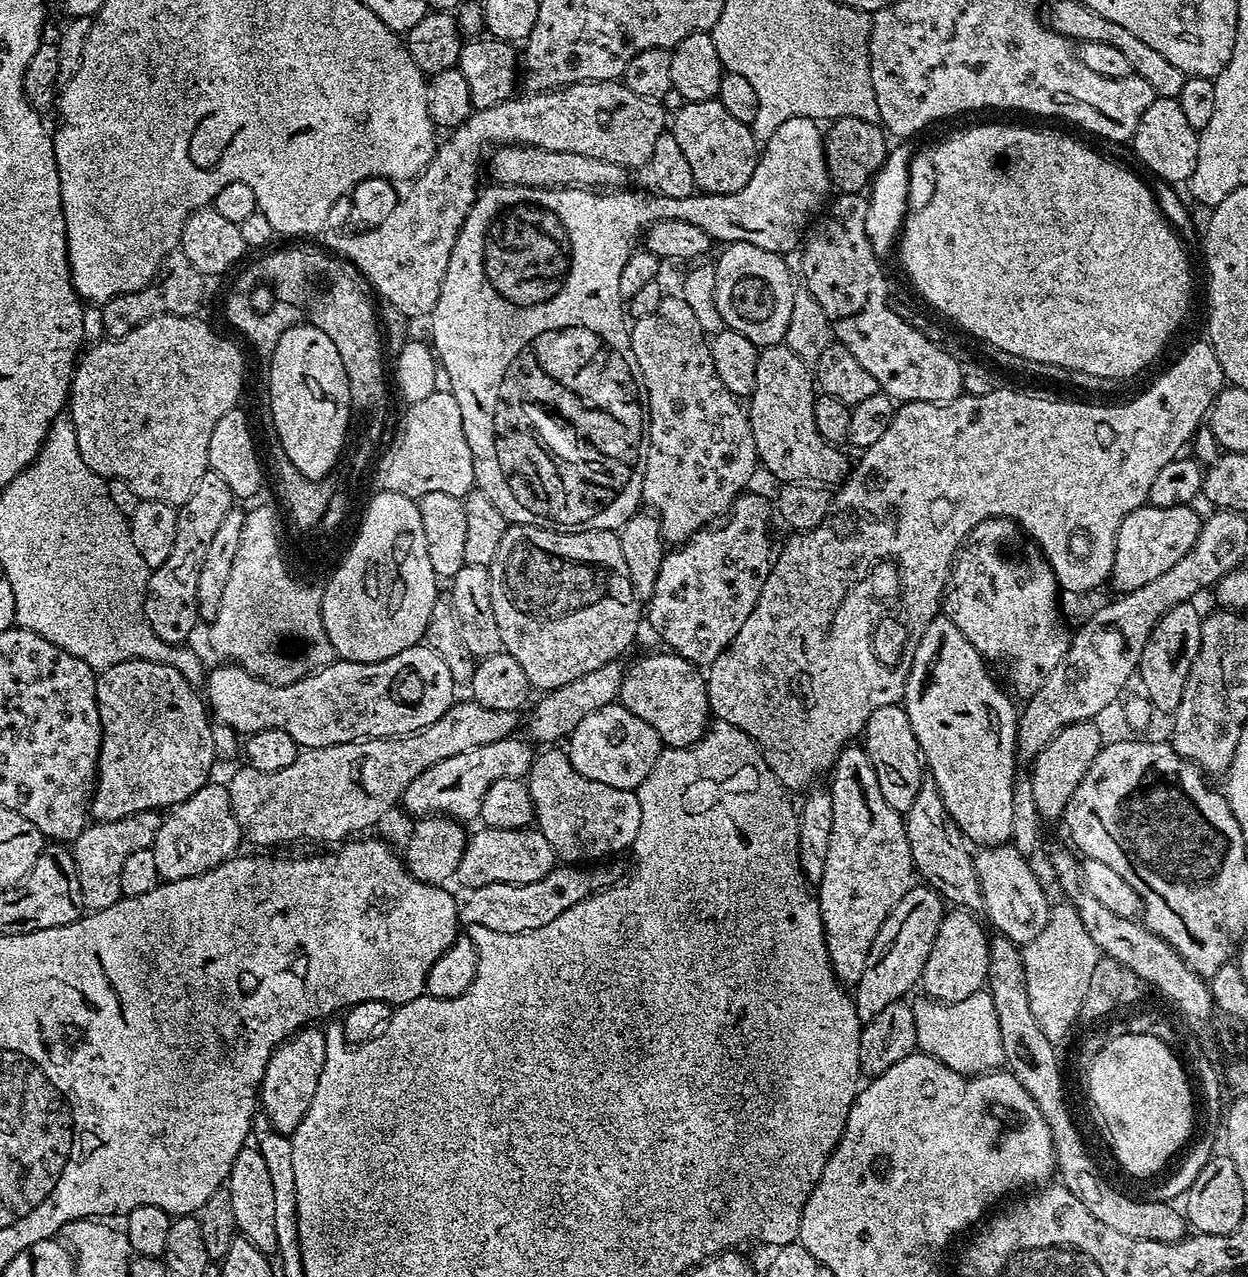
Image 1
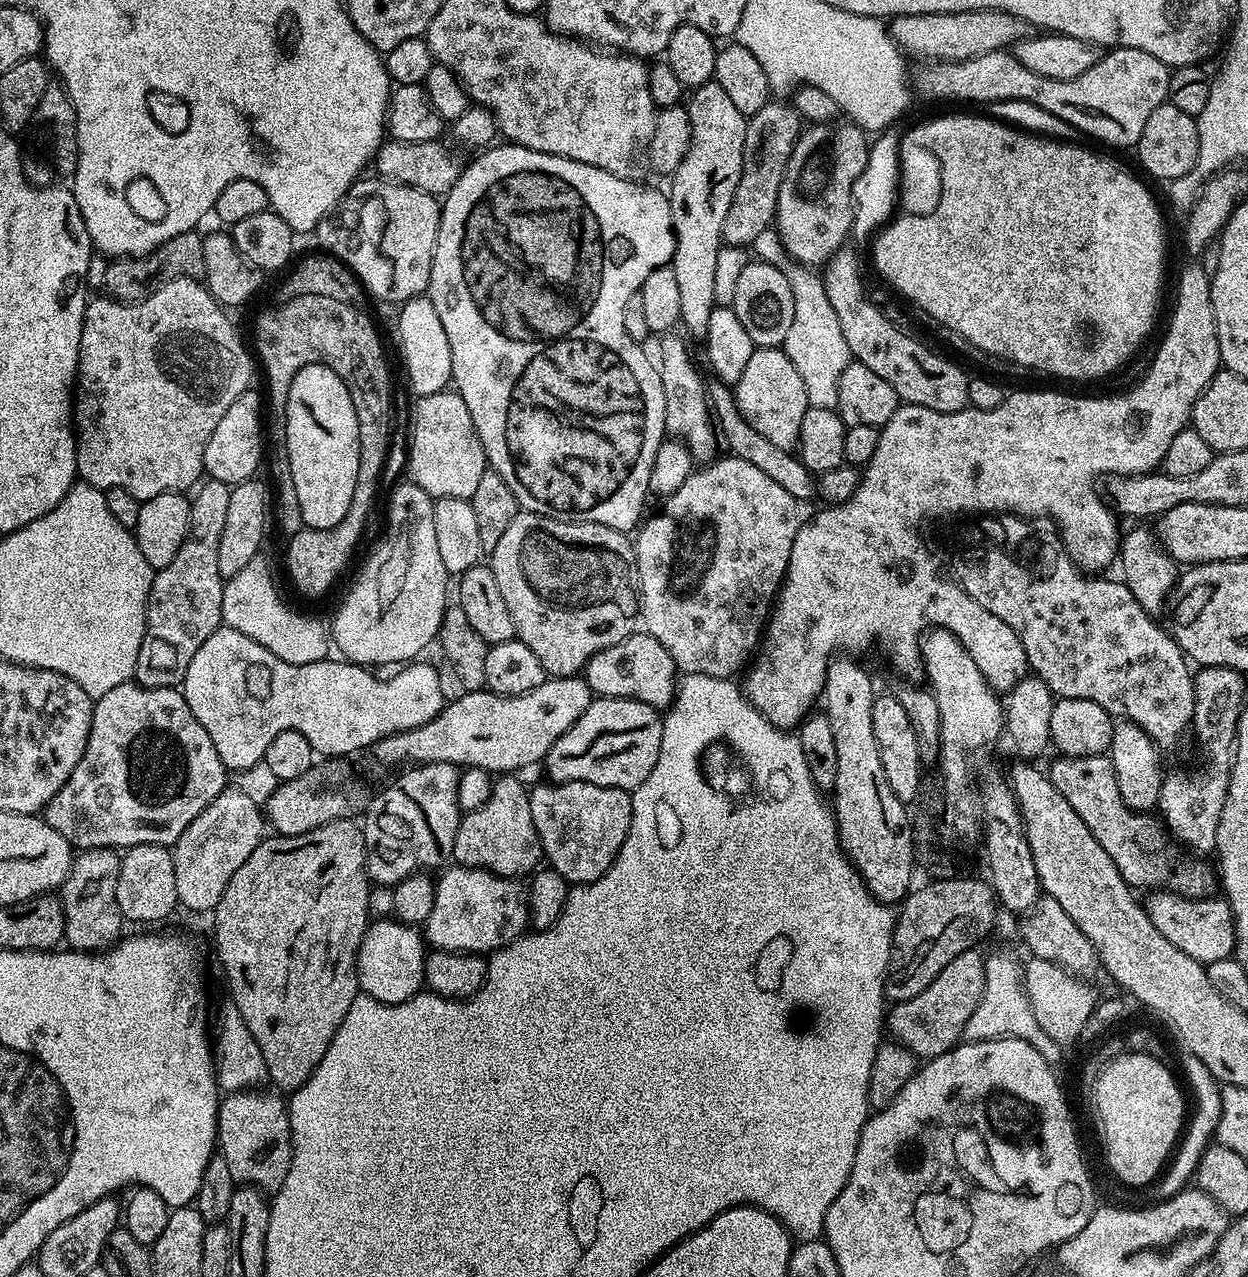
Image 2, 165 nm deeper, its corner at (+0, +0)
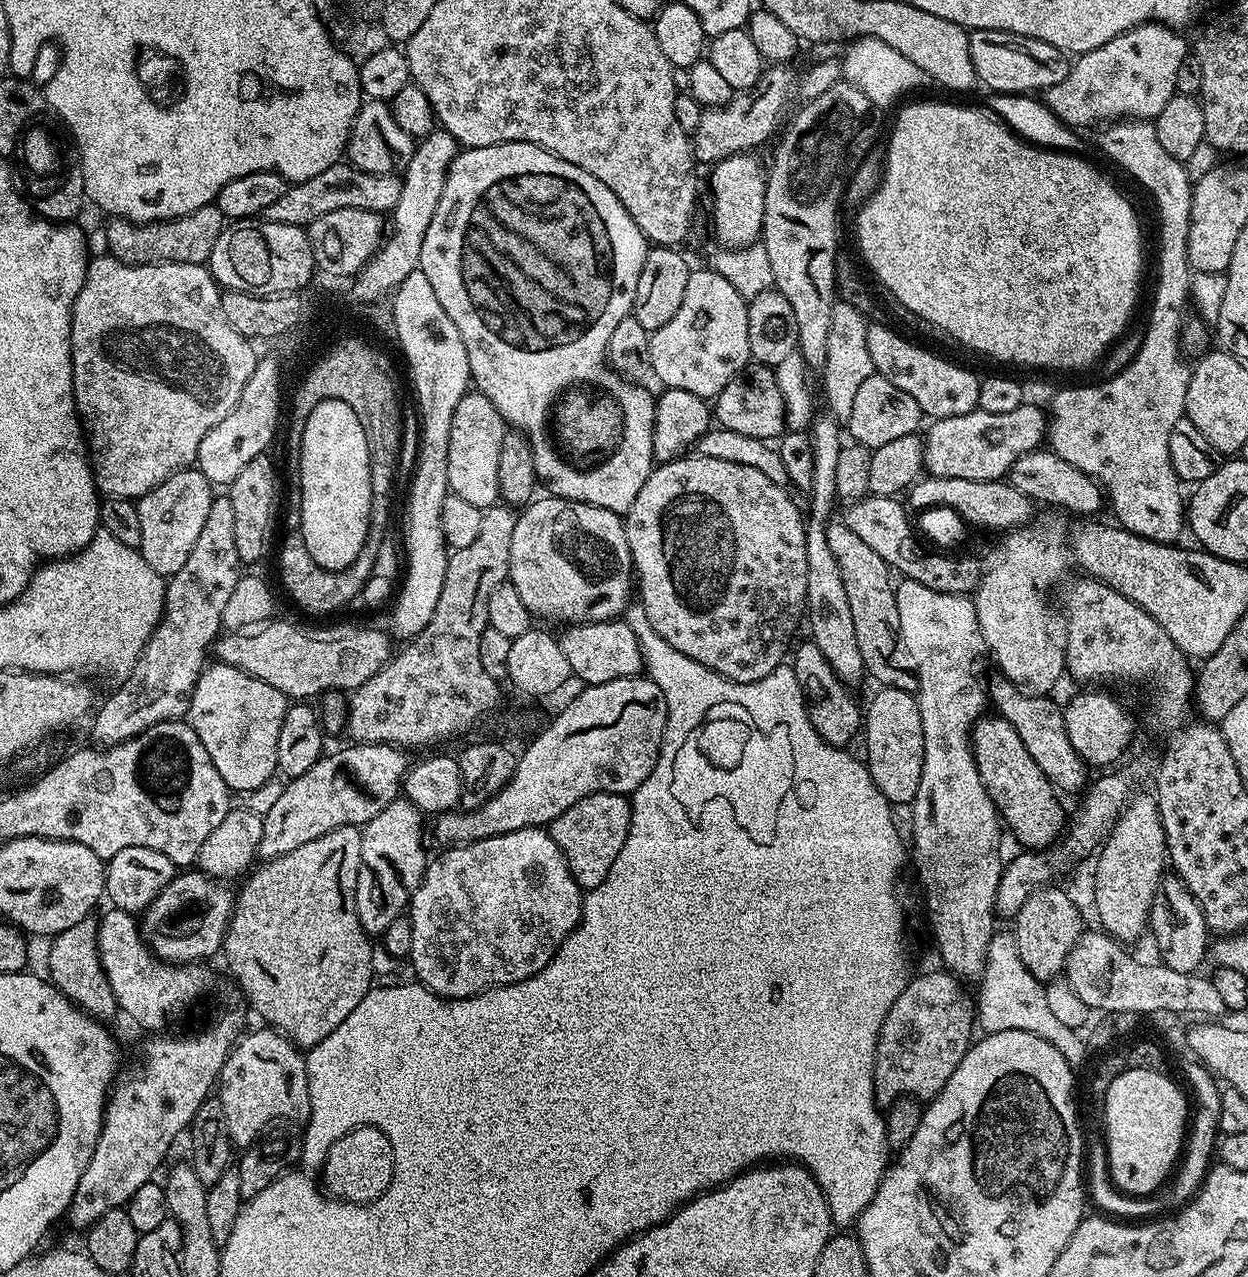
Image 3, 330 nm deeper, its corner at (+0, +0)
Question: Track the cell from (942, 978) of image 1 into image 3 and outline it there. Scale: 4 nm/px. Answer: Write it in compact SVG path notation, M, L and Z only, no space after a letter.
M939 971L913 975L882 1022L874 1058L874 1090L881 1109L888 1109L902 1096L921 1102L934 1099L974 1043L973 997L960 977Z

